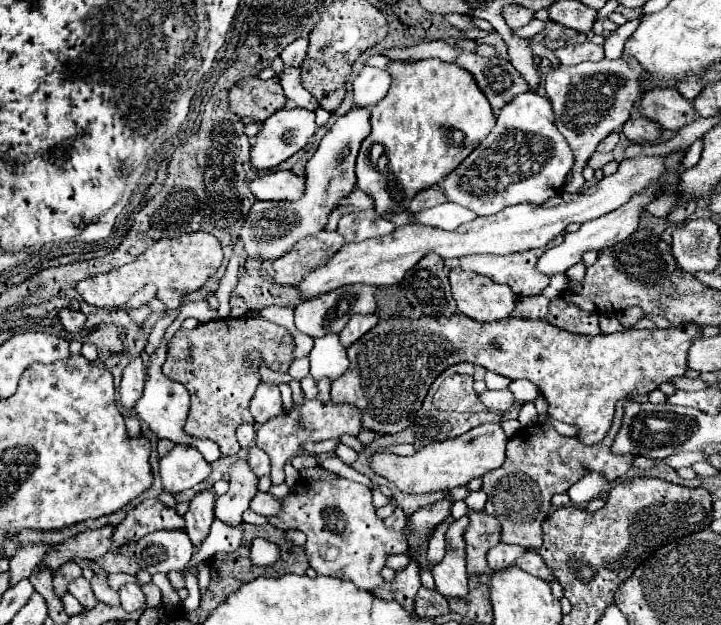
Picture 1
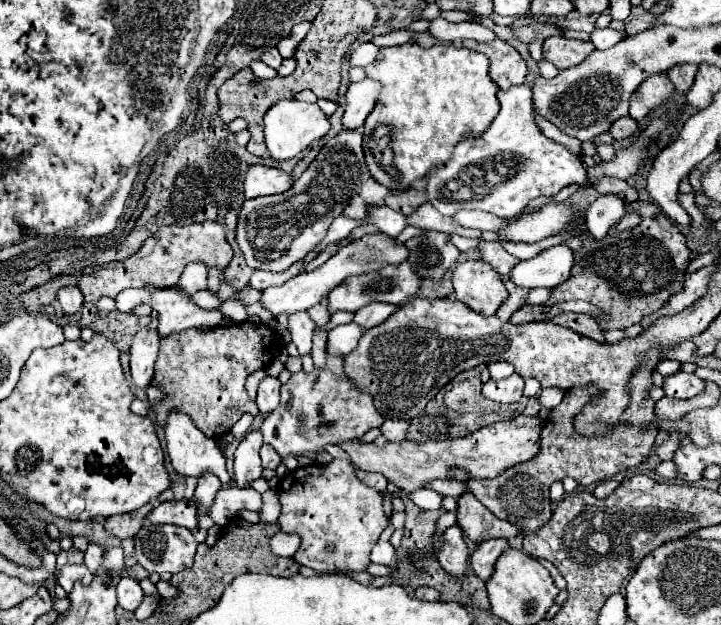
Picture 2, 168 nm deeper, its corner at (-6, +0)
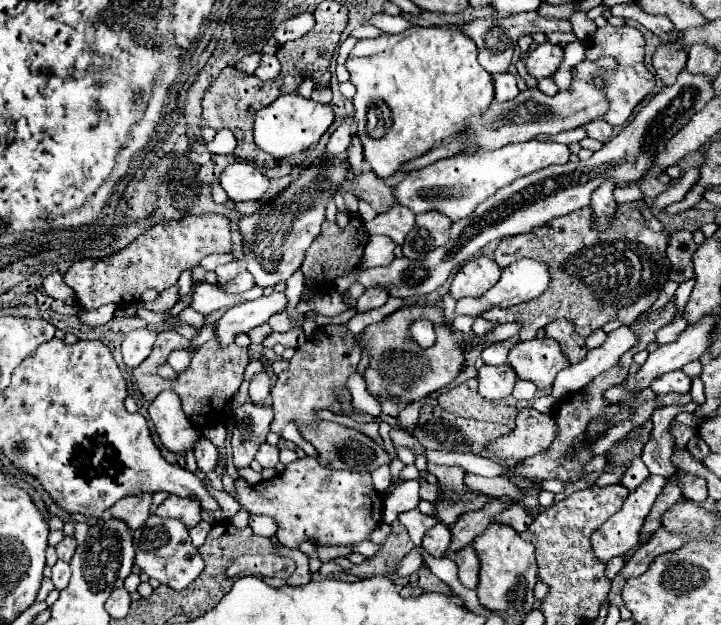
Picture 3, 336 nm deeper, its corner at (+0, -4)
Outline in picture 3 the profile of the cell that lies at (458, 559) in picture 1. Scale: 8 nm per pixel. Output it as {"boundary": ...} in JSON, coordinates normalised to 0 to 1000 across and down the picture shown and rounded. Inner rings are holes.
{"boundary":[[[605,838],[599,848],[591,851],[588,864],[585,864],[585,874],[588,880],[602,890],[602,893],[616,893],[619,890],[619,880],[624,874],[624,864],[627,864],[627,851],[619,838]]]}

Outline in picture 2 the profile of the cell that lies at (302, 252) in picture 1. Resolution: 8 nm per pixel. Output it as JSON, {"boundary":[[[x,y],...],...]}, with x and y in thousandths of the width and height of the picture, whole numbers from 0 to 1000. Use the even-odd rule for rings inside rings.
{"boundary":[[[438,400],[436,403],[430,403],[419,419],[413,419],[413,422],[408,422],[405,429],[399,429],[397,435],[391,435],[391,438],[377,438],[377,435],[352,435],[350,442],[347,442],[347,458],[350,461],[358,461],[358,464],[366,464],[366,461],[372,461],[372,458],[386,458],[386,454],[391,454],[391,451],[397,451],[397,448],[402,448],[402,445],[408,445],[411,438],[416,438],[416,432],[422,429],[422,422],[427,422],[430,416],[436,416],[438,413]]]}

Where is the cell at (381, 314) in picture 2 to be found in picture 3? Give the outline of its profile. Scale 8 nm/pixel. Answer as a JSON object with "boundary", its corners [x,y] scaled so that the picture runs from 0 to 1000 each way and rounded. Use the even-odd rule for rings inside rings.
{"boundary":[[[510,461],[494,483],[494,499],[497,502],[505,502],[510,496],[519,496],[519,493],[527,493],[533,490],[538,480],[535,467],[530,467],[530,461]]]}

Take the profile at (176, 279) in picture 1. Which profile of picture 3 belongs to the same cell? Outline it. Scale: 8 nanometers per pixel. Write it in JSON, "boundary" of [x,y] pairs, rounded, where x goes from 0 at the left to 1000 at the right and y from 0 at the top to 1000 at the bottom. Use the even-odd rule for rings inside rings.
{"boundary":[[[305,342],[286,346],[258,346],[252,352],[222,355],[191,378],[180,394],[166,400],[164,406],[147,416],[111,416],[97,426],[89,438],[89,448],[97,461],[103,461],[108,483],[128,496],[150,483],[180,486],[191,483],[197,470],[214,461],[219,470],[230,461],[241,458],[247,442],[277,422],[280,413],[291,406],[316,406],[322,397],[319,387],[319,355]]]}

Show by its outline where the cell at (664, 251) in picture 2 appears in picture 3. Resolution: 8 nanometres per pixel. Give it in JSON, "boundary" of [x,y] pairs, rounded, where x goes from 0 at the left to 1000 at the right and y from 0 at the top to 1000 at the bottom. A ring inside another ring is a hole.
{"boundary":[[[890,317],[874,326],[860,326],[849,365],[840,371],[827,371],[818,362],[818,352],[821,336],[813,330],[802,339],[763,352],[763,358],[743,371],[696,384],[688,400],[688,419],[693,429],[702,429],[721,413],[743,410],[763,426],[766,451],[752,474],[702,496],[682,493],[671,509],[682,515],[724,515],[721,544],[743,541],[743,531],[757,518],[774,509],[788,509],[799,518],[802,534],[813,541],[846,512],[877,518],[882,506],[902,496],[921,454],[929,448],[929,416],[924,413],[929,371],[915,352],[910,352],[902,326]]]}

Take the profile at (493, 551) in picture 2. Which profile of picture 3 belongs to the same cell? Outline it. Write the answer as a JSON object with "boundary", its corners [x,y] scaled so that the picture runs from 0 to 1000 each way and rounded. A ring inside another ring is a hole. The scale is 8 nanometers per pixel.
{"boundary":[[[646,874],[632,886],[632,902],[635,902],[635,925],[641,938],[646,941],[660,941],[663,934],[663,915],[666,915],[666,896],[663,883],[657,874]]]}

